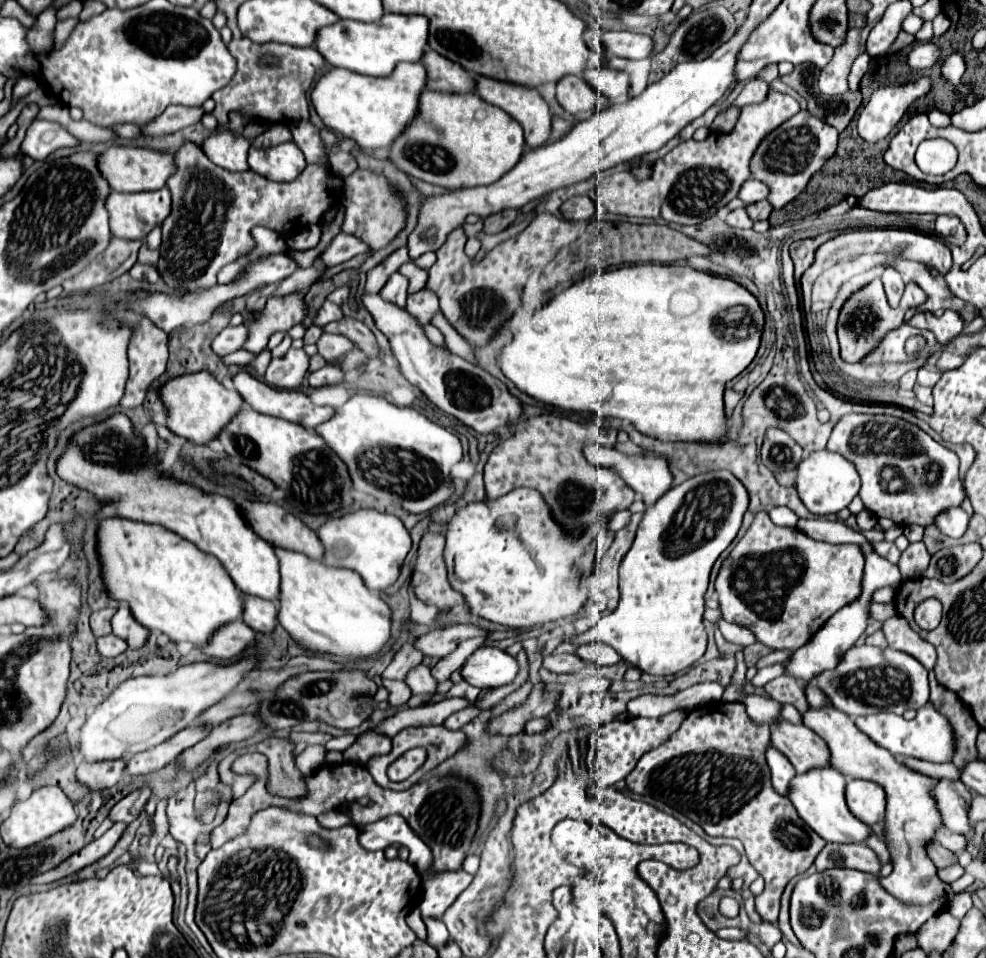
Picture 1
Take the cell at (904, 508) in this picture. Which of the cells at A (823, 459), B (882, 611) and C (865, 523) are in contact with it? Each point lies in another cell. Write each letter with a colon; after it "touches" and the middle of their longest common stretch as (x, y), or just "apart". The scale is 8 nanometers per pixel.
A: touches (849, 462)
B: apart
C: touches (871, 512)

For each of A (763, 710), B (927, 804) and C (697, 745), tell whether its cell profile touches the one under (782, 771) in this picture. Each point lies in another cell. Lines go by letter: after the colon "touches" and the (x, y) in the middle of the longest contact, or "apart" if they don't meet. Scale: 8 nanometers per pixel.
A: apart
B: apart
C: touches (770, 774)

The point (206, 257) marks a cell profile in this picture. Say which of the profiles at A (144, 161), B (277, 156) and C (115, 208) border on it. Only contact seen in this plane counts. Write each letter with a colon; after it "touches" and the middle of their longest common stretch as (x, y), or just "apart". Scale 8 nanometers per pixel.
A: touches (174, 170)
B: touches (276, 180)
C: touches (170, 205)

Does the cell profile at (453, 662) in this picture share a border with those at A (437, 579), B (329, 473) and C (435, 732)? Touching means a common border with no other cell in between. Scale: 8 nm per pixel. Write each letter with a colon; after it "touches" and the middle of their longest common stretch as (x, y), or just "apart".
A: apart
B: apart
C: apart

